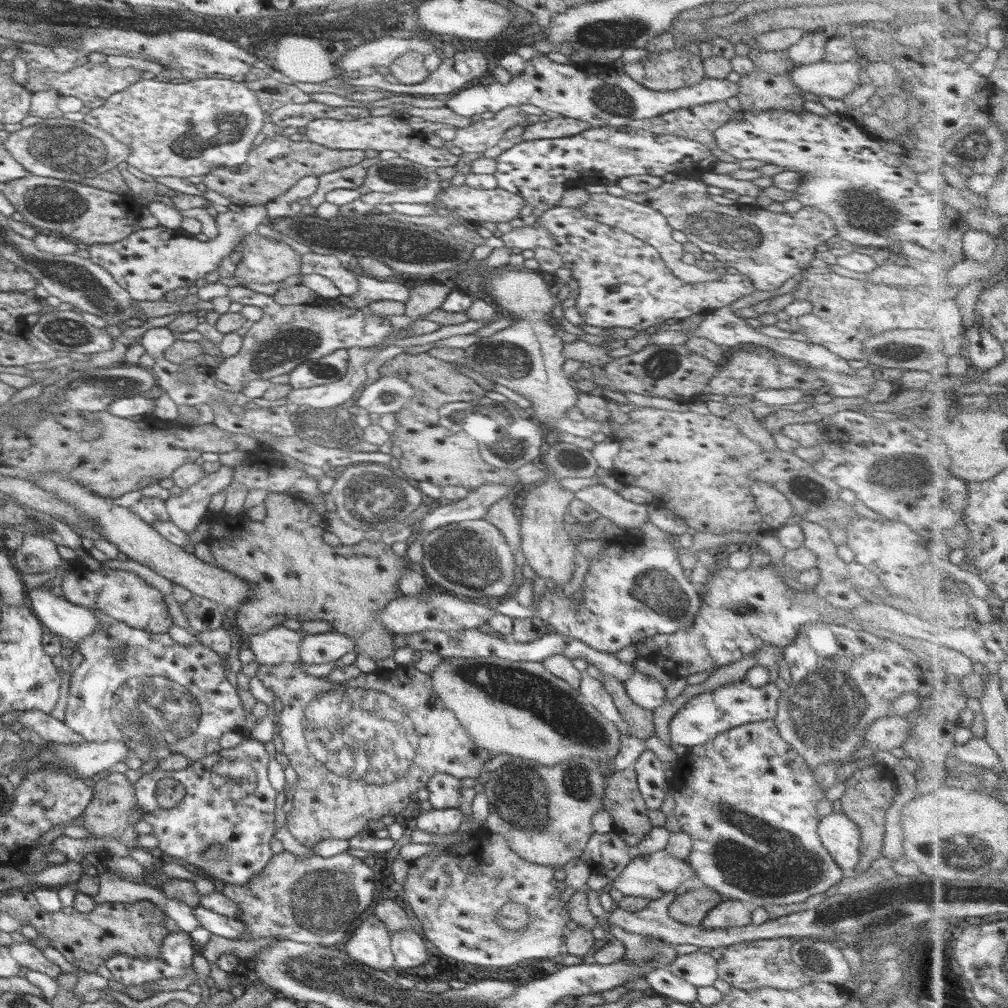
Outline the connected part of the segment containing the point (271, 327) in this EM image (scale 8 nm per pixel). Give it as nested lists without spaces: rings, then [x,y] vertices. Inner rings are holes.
[[[218,282],[206,283],[193,291],[201,301],[229,297],[232,302],[242,306],[254,306],[263,311],[263,316],[258,322],[248,324],[247,331],[241,332],[241,348],[235,355],[224,357],[223,361],[212,369],[214,386],[225,393],[241,392],[250,380],[267,381],[278,375],[287,375],[306,360],[321,358],[334,350],[379,347],[385,343],[385,337],[394,330],[388,321],[366,310],[335,311],[309,305],[282,306],[276,304],[270,296],[257,294],[239,286],[228,288]]]

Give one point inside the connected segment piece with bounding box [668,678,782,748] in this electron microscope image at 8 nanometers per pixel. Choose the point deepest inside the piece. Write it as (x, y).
(705, 715)

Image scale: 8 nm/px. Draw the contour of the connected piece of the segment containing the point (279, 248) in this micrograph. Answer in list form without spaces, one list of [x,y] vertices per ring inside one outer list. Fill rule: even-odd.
[[[255,233],[243,236],[240,244],[241,261],[232,276],[241,283],[278,283],[300,273],[300,254],[283,242]]]

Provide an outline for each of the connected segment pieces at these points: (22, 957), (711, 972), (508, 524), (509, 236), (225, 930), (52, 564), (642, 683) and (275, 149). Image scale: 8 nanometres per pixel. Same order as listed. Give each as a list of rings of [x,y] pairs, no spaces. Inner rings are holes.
[[[28,940],[17,943],[13,942],[8,946],[11,958],[17,962],[19,966],[25,966],[28,970],[37,971],[47,975],[54,981],[60,974],[59,967],[53,962],[45,959],[38,948],[32,946]]]
[[[695,951],[685,955],[676,955],[667,965],[673,976],[692,984],[694,987],[712,986],[717,980],[717,964],[709,953]]]
[[[508,494],[493,502],[483,518],[491,524],[505,539],[511,551],[517,552],[519,546],[520,522],[513,514],[514,507],[507,500]]]
[[[537,222],[530,226],[523,225],[522,228],[511,229],[510,232],[501,233],[498,236],[503,241],[503,245],[509,249],[515,247],[521,251],[533,251],[534,248],[553,250],[556,246],[552,235],[548,234],[546,229]]]
[[[199,904],[191,908],[191,912],[199,924],[210,934],[229,938],[229,940],[239,939],[239,936],[245,934],[245,925],[236,919],[229,918],[229,916],[211,912]]]
[[[25,535],[22,538],[21,546],[14,550],[13,566],[17,568],[19,574],[29,572],[56,572],[56,568],[61,569],[61,564],[67,563],[62,560],[55,544],[45,537]],[[27,556],[33,556],[39,560],[37,569],[30,569],[29,565],[25,563]]]
[[[635,668],[622,684],[626,695],[638,708],[652,712],[667,700],[660,682],[653,677],[645,676],[643,672],[637,672]]]
[[[275,127],[272,136],[266,136],[259,145],[252,147],[243,164],[214,168],[199,177],[207,189],[219,193],[231,204],[251,207],[283,195],[305,174],[320,178],[325,173],[359,164],[362,158],[365,158],[364,152],[359,150],[333,150],[307,140],[291,141],[281,135],[281,128]]]

